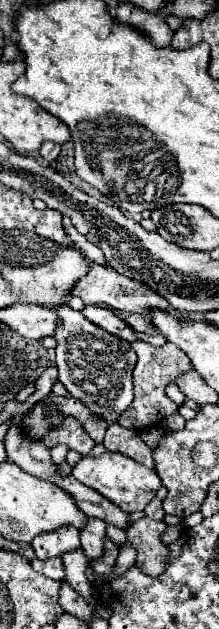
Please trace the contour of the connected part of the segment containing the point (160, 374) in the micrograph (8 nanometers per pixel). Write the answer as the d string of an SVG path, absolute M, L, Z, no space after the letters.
M133 342L131 348L139 352L139 362L137 362L137 366L133 370L135 400L121 414L121 418L117 418L117 422L121 426L129 428L129 430L143 430L143 428L151 426L149 418L167 418L167 416L171 416L171 414L175 414L179 410L179 406L167 398L165 386L177 378L177 372L187 372L191 368L191 362L189 362L187 354L181 348L173 346L171 342L167 342L161 348L155 348L155 346L147 344L147 342Z

